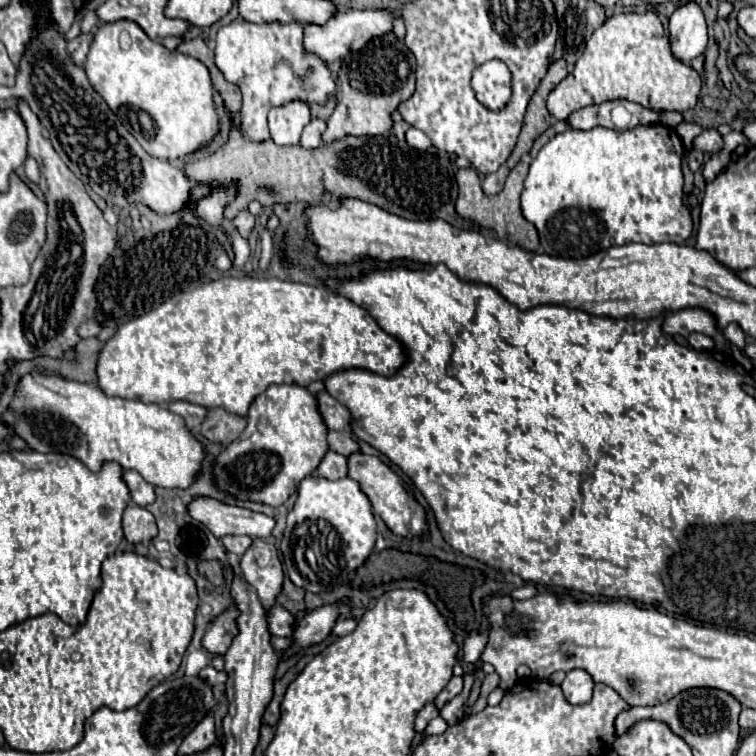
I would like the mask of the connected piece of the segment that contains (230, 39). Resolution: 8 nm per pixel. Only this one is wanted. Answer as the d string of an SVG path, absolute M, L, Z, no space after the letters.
M236 18L218 30L214 52L218 70L228 82L242 90L244 102L240 110L240 122L250 140L260 142L270 138L266 122L270 108L286 104L294 98L306 100L308 104L324 104L334 92L328 66L322 64L322 60L314 60L314 56L306 56L306 52L302 52L302 24L298 22L252 24Z

